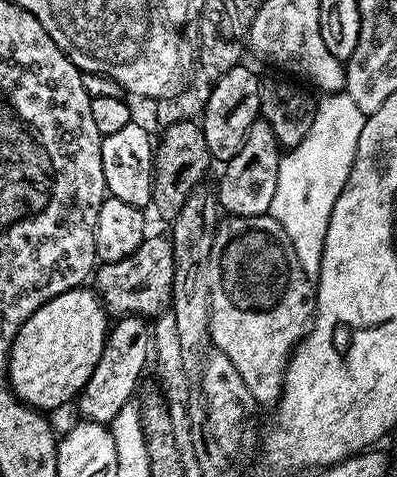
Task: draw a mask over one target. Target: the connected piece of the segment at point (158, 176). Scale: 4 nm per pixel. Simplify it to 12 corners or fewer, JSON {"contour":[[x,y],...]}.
{"contour":[[196,120],[167,125],[151,207],[165,222],[201,187],[213,158]]}

